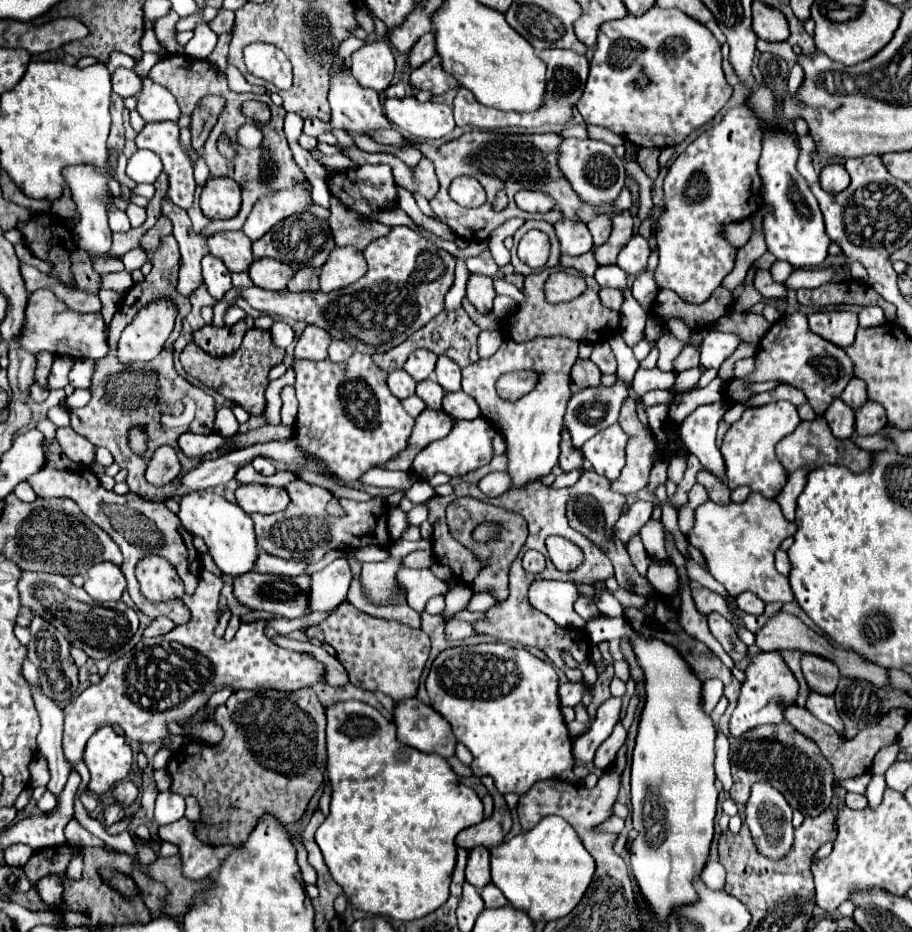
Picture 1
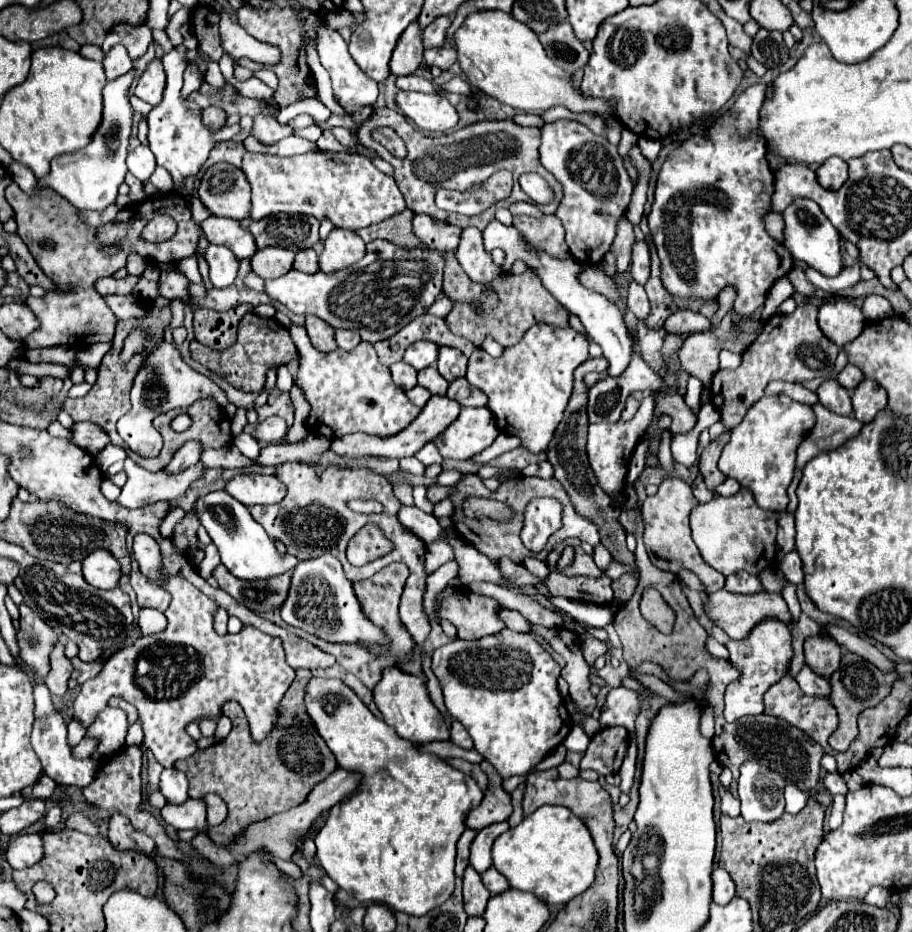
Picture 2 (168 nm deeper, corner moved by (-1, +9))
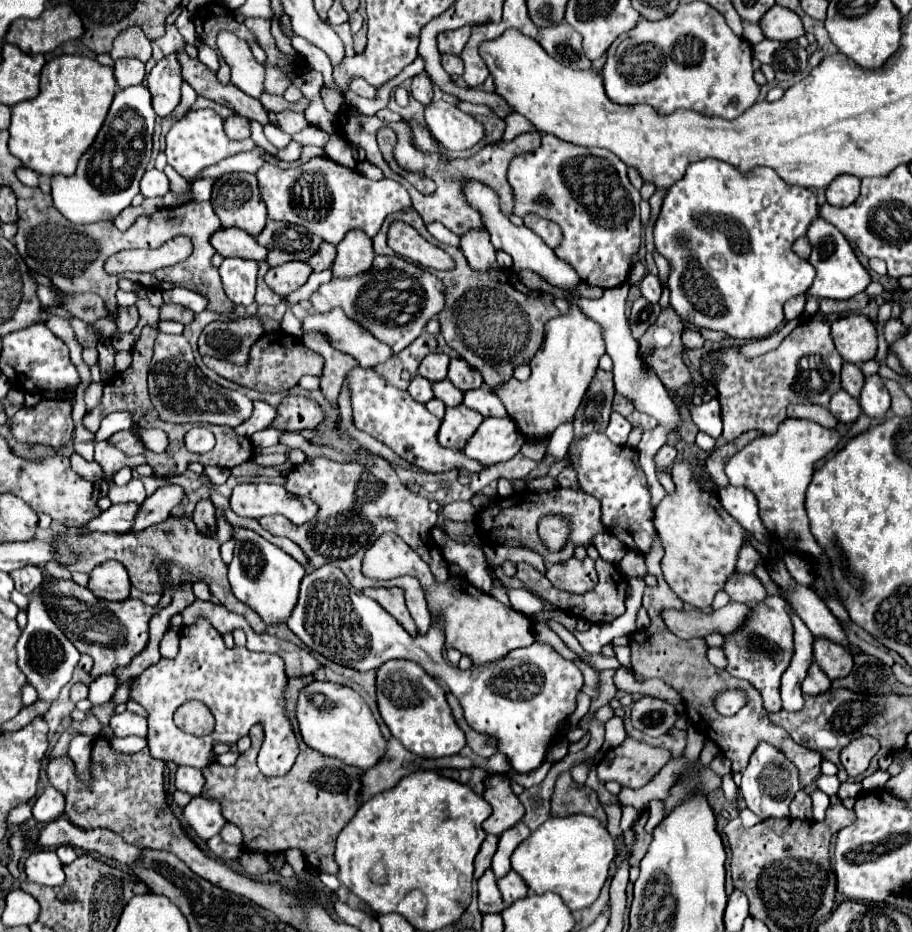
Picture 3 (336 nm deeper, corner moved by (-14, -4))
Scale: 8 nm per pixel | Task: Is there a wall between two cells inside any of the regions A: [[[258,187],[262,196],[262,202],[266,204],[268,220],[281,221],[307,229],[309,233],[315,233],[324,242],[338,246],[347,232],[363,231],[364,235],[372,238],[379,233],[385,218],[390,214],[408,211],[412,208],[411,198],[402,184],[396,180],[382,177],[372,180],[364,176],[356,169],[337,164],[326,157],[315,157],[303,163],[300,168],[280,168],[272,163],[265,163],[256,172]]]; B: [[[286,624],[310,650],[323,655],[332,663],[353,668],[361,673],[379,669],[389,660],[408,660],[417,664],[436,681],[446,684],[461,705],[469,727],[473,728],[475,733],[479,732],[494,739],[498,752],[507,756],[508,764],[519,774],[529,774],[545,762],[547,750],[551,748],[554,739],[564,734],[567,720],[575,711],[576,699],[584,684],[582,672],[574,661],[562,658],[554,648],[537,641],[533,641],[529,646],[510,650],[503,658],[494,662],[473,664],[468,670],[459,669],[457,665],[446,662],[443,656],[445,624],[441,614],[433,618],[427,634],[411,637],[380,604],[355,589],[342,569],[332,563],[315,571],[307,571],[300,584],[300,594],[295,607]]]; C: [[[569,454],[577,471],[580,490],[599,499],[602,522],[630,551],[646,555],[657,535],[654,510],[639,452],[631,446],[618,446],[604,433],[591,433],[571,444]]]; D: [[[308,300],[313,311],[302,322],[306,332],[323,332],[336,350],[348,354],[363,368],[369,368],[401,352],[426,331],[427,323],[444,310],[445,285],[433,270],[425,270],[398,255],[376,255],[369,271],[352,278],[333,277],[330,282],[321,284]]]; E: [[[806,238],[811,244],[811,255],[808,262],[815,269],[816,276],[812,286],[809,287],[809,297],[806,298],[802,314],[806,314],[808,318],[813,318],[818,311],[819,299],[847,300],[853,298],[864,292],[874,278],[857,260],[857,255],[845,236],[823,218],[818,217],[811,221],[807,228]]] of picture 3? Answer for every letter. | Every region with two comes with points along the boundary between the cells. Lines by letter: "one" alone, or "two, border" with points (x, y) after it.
A: one
B: one
C: one
D: two, border (312, 313), (339, 308), (348, 317), (382, 341), (392, 353)
E: one

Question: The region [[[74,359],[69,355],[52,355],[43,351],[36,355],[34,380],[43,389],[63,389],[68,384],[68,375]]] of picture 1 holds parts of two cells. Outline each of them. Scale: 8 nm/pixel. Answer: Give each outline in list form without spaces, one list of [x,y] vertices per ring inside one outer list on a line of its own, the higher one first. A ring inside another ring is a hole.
[[[43,351],[36,355],[36,368],[34,370],[34,380],[41,388],[48,389],[48,376],[54,362],[54,355]]]
[[[54,355],[54,362],[48,376],[48,389],[63,389],[68,384],[68,375],[74,359],[69,355]]]

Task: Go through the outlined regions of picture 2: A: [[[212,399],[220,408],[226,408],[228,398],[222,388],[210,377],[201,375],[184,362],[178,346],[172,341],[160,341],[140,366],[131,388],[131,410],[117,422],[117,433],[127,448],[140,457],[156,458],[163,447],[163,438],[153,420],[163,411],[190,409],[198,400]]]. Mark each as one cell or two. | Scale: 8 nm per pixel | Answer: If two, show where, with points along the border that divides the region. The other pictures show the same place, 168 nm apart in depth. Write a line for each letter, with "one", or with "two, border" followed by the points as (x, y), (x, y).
A: one

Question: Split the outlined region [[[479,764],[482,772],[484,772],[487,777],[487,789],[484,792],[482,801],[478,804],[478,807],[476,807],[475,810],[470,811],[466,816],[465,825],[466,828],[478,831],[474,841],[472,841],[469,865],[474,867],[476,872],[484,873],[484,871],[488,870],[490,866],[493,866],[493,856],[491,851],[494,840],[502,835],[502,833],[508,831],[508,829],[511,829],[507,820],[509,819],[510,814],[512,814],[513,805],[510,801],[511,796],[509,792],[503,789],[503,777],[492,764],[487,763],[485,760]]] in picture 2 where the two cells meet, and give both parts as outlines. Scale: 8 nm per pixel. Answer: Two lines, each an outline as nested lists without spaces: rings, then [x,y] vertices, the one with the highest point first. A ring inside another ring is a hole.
[[[485,760],[479,764],[487,777],[487,789],[481,803],[475,810],[470,811],[465,819],[466,828],[475,831],[480,831],[501,821],[507,821],[513,811],[511,796],[502,786],[503,777],[492,764]]]
[[[501,821],[478,831],[474,841],[472,841],[469,859],[469,865],[474,867],[476,872],[484,873],[490,866],[493,866],[491,851],[494,840],[508,829],[511,829],[508,822]]]

